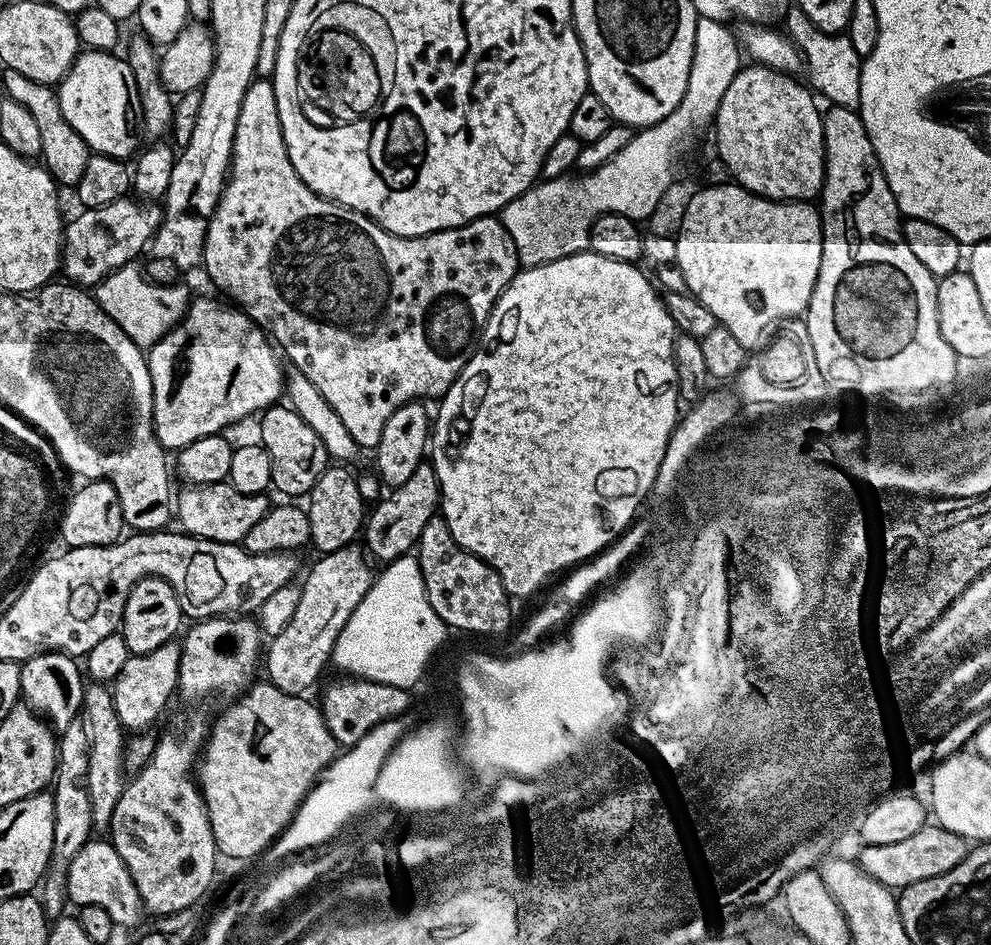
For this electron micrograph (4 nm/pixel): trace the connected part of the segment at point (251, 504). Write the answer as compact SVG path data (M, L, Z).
M227 482L184 486L181 492L179 489L178 495L175 497L174 516L177 521L180 519L179 527L189 536L201 536L203 540L213 540L223 544L240 544L244 535L258 523L258 518L262 518L268 512L270 507L268 498L264 494L242 494L238 490L234 490L234 486Z

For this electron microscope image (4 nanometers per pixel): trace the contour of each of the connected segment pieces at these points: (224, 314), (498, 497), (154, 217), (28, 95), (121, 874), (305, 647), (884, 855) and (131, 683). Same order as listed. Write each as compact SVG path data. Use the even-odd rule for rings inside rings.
M193 299L180 322L147 349L152 383L152 426L165 450L179 450L203 436L223 433L231 424L273 407L284 392L286 376L283 371L280 373L281 357L273 341L243 310L224 304L216 300Z
M591 250L563 256L554 262L521 267L517 271L516 277L502 290L502 294L496 300L496 305L492 308L492 313L478 333L479 340L481 339L480 349L476 353L473 351L465 359L464 369L460 371L460 379L450 385L444 395L439 397L440 409L434 412L434 427L430 432L430 463L433 470L438 474L438 482L440 483L439 511L443 515L446 526L450 526L450 534L454 534L454 542L458 542L458 546L462 546L467 552L473 552L475 556L485 560L502 578L502 586L508 591L509 597L528 596L531 592L538 591L555 572L560 572L563 568L570 567L571 564L576 566L581 562L591 561L597 554L603 553L633 523L636 516L634 514L639 510L644 495L647 494L648 496L653 491L655 476L658 474L659 467L662 466L662 458L666 454L667 443L670 442L672 431L677 428L678 412L676 414L676 404L681 403L678 382L676 381L676 367L674 366L674 342L677 335L677 326L666 310L664 297L643 267L630 262L618 262L614 258L602 258L602 254Z
M123 196L96 208L85 209L64 228L61 244L61 269L71 283L92 288L108 275L128 263L133 263L156 235L157 226L163 220L163 207L155 201L137 200Z
M4 68L2 74L4 74L4 88L8 91L5 92L7 99L26 106L26 110L30 110L30 114L34 114L38 131L42 137L40 156L43 167L48 169L48 173L52 175L57 185L76 186L79 179L82 178L82 174L85 173L87 160L92 157L93 151L82 138L82 134L78 134L78 130L74 130L74 126L70 126L70 122L66 122L57 89L51 84L34 82L30 78L26 78L26 74L18 74L18 70L13 68Z
M89 839L87 844L78 850L74 862L68 867L68 891L67 899L74 902L73 905L100 904L106 914L121 929L132 928L143 916L146 916L146 909L138 890L132 881L130 870L122 862L118 850L107 839Z
M353 542L342 550L323 553L319 559L300 588L292 617L273 638L272 645L266 648L267 679L278 686L278 690L291 696L304 696L307 688L315 686L324 667L329 667L338 634L342 634L350 614L354 614L374 579L372 564L359 543Z
M926 826L902 842L890 842L886 846L863 845L858 865L870 878L891 890L899 890L914 882L922 882L922 878L934 878L938 874L946 874L946 870L954 870L954 866L958 866L958 862L962 862L969 851L969 841L958 834L939 826Z
M169 642L158 646L158 650L150 650L141 656L129 655L126 666L117 674L114 683L111 685L114 710L121 720L121 726L125 730L148 730L148 727L159 718L164 712L164 707L168 704L168 699L173 699L180 683L180 644Z

